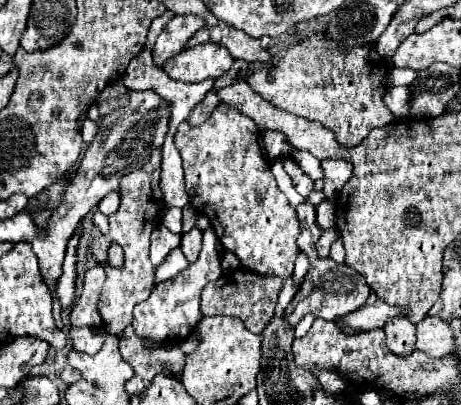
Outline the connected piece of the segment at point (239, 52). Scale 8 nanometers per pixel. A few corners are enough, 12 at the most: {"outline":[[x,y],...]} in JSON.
{"outline":[[205,25],[185,48],[219,43],[235,59],[269,61],[269,51],[231,25]]}

